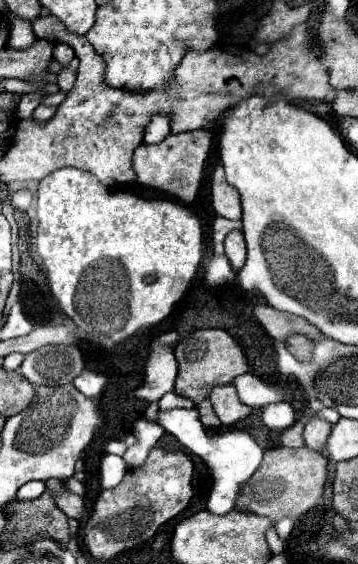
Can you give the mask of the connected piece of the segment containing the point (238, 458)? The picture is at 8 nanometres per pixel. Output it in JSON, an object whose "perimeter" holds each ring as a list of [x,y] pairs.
{"perimeter":[[[197,407],[190,410],[174,408],[168,412],[158,412],[158,420],[166,432],[176,436],[184,448],[188,448],[192,454],[202,458],[204,464],[208,466],[214,480],[212,492],[208,498],[208,510],[214,514],[230,512],[234,508],[234,500],[236,500],[240,484],[246,482],[262,462],[262,448],[258,446],[258,442],[246,430],[226,430],[226,432],[210,436],[207,434],[206,427],[202,426]]]}

